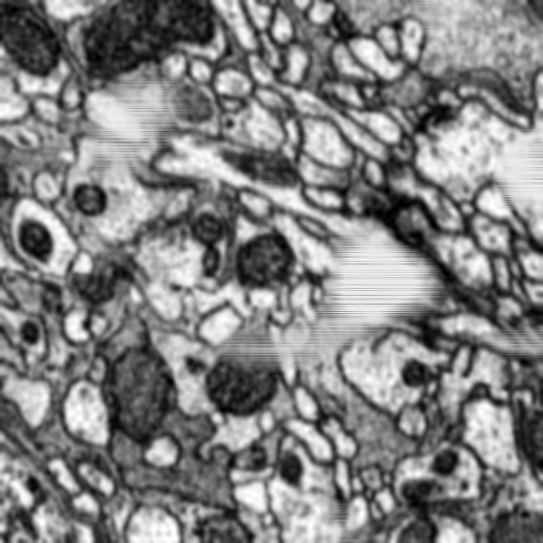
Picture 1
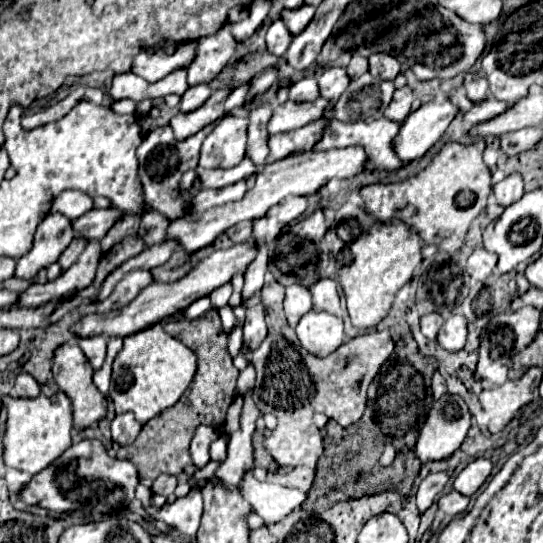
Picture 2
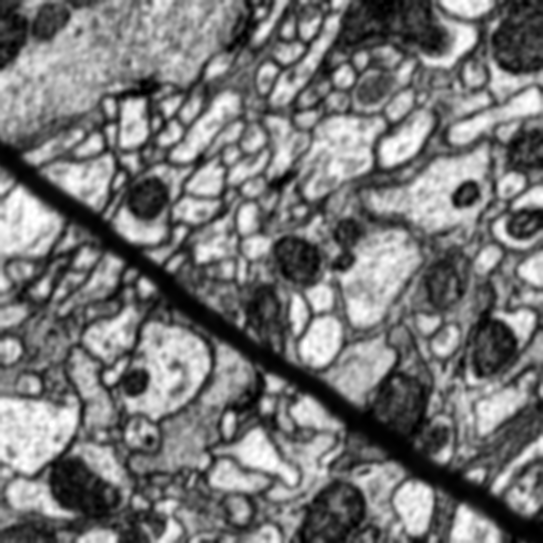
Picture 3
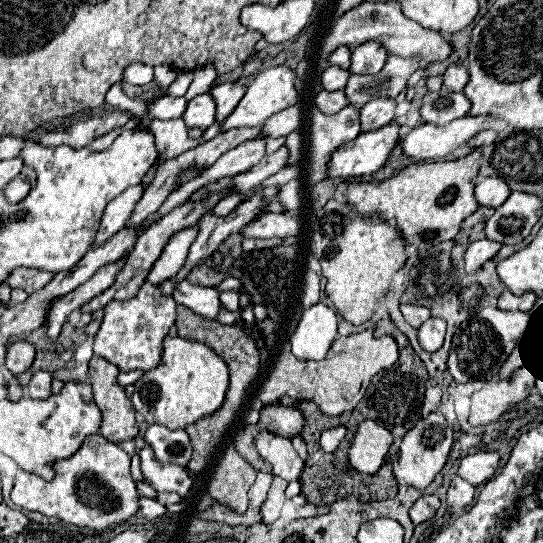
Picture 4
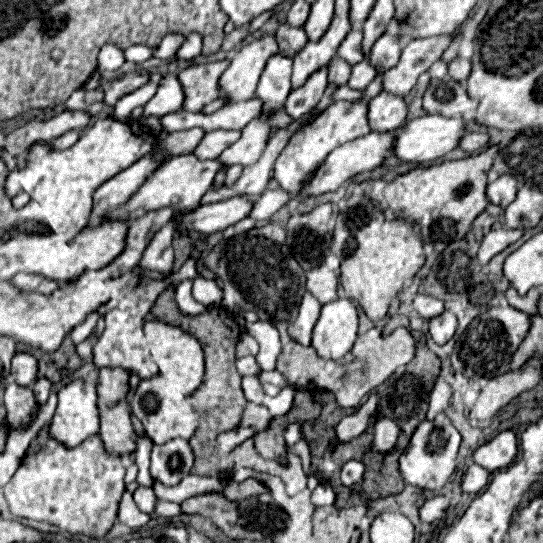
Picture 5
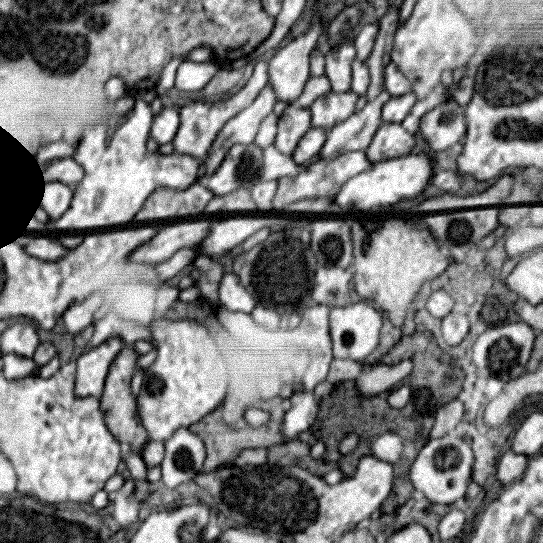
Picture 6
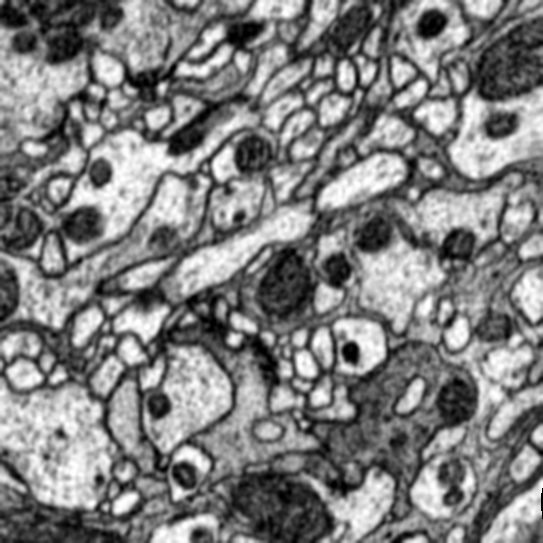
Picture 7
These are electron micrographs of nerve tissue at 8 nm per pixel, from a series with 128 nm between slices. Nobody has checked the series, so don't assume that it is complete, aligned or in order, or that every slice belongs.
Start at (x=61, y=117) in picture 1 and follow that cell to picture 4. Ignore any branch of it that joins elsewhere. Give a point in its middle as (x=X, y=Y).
(x=439, y=108)

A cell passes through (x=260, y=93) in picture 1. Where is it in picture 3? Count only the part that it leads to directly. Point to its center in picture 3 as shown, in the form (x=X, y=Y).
(x=306, y=119)

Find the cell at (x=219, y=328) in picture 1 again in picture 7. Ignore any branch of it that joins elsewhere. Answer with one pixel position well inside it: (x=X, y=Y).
(x=362, y=344)

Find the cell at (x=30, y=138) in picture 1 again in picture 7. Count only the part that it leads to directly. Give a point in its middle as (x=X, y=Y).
(x=430, y=169)

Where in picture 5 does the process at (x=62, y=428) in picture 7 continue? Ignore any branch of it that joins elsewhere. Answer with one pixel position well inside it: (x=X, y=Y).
(x=79, y=489)

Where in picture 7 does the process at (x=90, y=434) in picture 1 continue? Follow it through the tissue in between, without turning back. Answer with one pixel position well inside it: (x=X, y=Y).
(x=445, y=486)

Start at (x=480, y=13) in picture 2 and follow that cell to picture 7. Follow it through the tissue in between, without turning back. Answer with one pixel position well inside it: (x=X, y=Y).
(x=423, y=28)

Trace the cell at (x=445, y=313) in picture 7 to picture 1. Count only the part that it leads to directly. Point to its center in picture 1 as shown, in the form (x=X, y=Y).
(x=97, y=324)

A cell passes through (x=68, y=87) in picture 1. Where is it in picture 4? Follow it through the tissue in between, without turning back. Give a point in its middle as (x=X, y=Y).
(x=457, y=77)

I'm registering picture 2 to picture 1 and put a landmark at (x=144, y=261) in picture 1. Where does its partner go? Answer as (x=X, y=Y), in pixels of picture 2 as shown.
(x=410, y=258)

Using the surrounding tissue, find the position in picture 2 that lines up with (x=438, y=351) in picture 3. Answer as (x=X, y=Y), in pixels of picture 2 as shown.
(x=445, y=348)

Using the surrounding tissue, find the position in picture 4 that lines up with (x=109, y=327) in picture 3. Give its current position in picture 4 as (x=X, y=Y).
(x=116, y=333)

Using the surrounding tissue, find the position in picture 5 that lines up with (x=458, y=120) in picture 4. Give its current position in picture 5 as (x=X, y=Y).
(x=465, y=112)

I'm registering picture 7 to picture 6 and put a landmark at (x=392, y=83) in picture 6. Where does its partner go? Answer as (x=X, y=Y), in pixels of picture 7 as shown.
(x=392, y=71)

